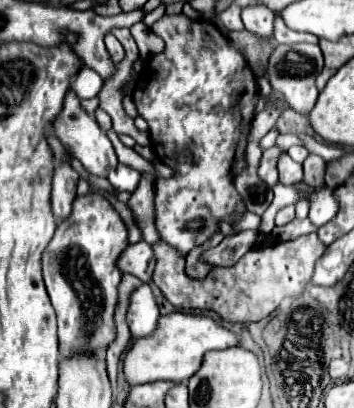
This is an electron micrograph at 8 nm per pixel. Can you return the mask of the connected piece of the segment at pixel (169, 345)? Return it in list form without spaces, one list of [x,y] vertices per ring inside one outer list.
[[[174,311],[158,321],[158,329],[150,339],[134,341],[134,347],[128,349],[124,357],[124,373],[130,385],[150,383],[150,381],[188,381],[200,367],[202,359],[212,349],[236,347],[238,337],[234,331],[216,323],[212,317],[202,313],[182,313]]]

